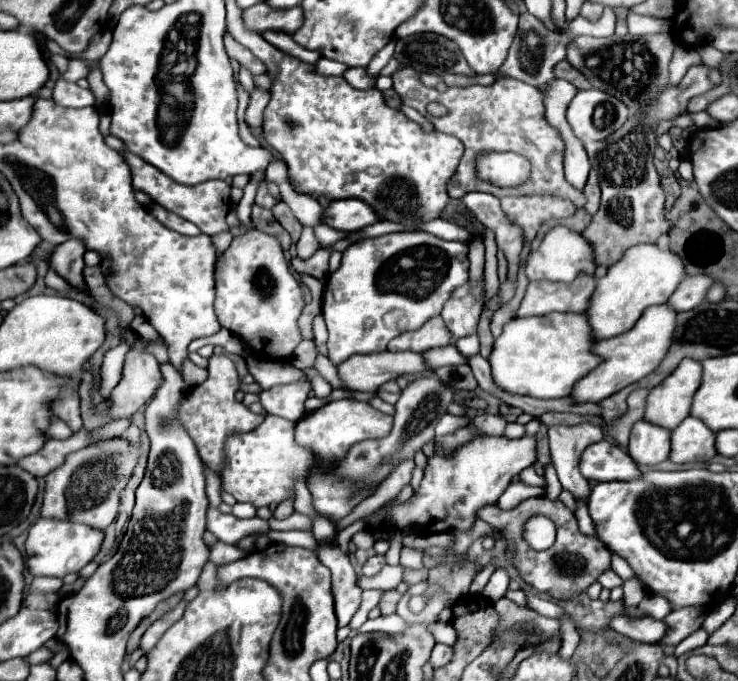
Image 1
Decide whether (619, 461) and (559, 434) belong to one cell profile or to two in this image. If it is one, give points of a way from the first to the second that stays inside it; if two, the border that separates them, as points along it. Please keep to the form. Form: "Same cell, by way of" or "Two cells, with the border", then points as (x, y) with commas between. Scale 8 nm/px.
Two cells, with the border (589, 481), (580, 472), (579, 462), (582, 453), (586, 450), (586, 447), (605, 438)

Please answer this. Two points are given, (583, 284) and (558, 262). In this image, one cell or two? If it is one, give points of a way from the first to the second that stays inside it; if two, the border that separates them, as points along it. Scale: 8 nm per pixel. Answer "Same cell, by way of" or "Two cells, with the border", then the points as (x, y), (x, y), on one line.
Two cells, with the border (530, 282), (548, 280), (568, 284), (572, 283), (572, 281), (574, 281), (574, 279), (576, 279), (576, 277), (583, 272), (592, 274), (594, 276)

